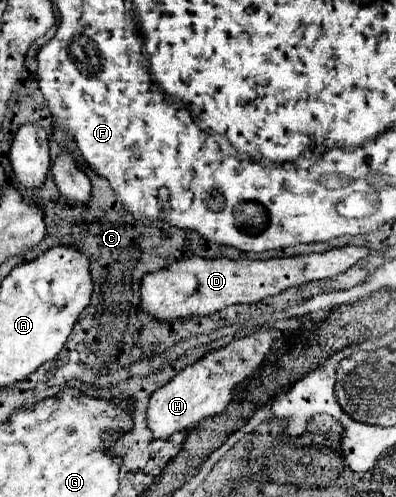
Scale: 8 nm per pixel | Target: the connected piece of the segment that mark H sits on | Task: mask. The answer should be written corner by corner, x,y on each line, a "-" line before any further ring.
258,330
246,338
232,340
224,348
218,348
194,364
182,368
166,386
158,388
150,396
148,406
148,426
154,432
154,438
170,438
176,432
188,434
196,428
198,422
220,414
232,400
236,384
246,380
264,360
274,342
274,330

